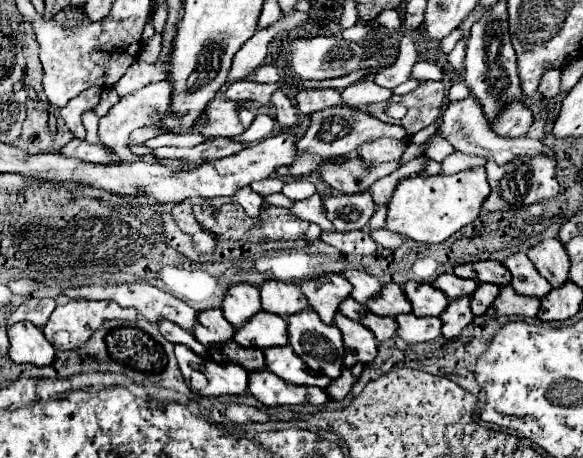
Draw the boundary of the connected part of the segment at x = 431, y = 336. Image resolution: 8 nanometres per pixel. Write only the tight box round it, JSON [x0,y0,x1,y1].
[395,314,441,342]

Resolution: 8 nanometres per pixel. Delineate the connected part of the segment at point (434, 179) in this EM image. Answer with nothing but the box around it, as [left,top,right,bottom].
[387,166,491,244]

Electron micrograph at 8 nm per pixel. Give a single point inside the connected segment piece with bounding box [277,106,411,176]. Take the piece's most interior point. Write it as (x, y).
(334, 132)

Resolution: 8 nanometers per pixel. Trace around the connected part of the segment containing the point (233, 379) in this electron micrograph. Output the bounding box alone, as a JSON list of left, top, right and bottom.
[199,358,247,396]

